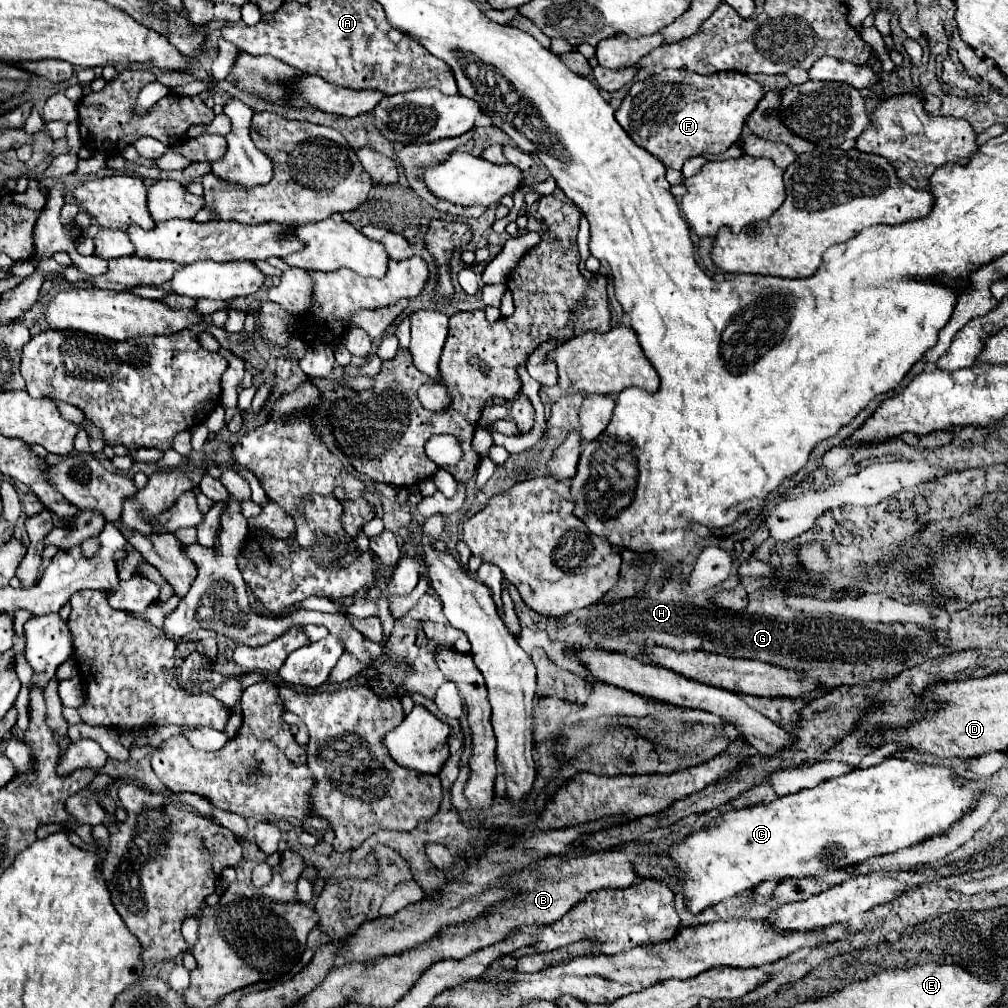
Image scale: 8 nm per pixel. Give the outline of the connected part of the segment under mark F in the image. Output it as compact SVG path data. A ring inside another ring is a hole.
M664 69L630 87L616 111L616 121L636 145L650 147L650 153L656 155L666 169L680 171L690 157L706 153L718 155L738 141L762 93L760 83L738 71L698 75L692 71Z

